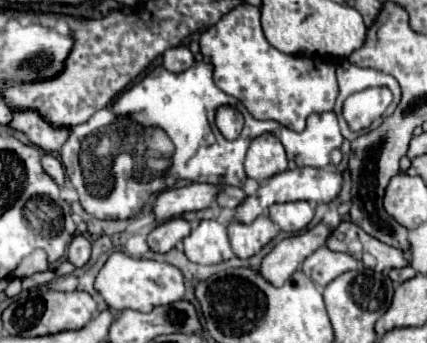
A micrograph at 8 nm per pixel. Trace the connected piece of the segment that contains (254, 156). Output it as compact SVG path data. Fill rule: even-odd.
M262 134L254 138L248 148L244 168L246 168L246 176L258 182L264 182L274 174L284 172L288 168L284 146L272 134Z

